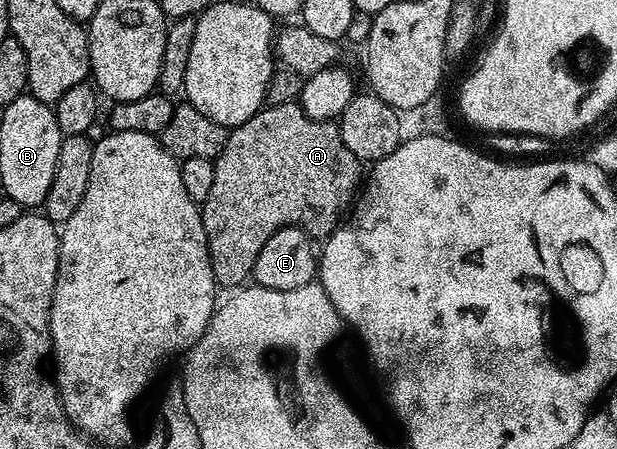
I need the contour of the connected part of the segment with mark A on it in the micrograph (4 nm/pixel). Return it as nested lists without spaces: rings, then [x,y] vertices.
[[[299,102],[267,104],[249,122],[230,129],[225,150],[214,161],[213,186],[209,198],[201,201],[201,211],[215,283],[224,284],[227,290],[238,289],[252,279],[261,248],[283,227],[298,225],[312,237],[330,236],[348,215],[361,188],[361,161],[345,146],[338,123],[309,118]]]

